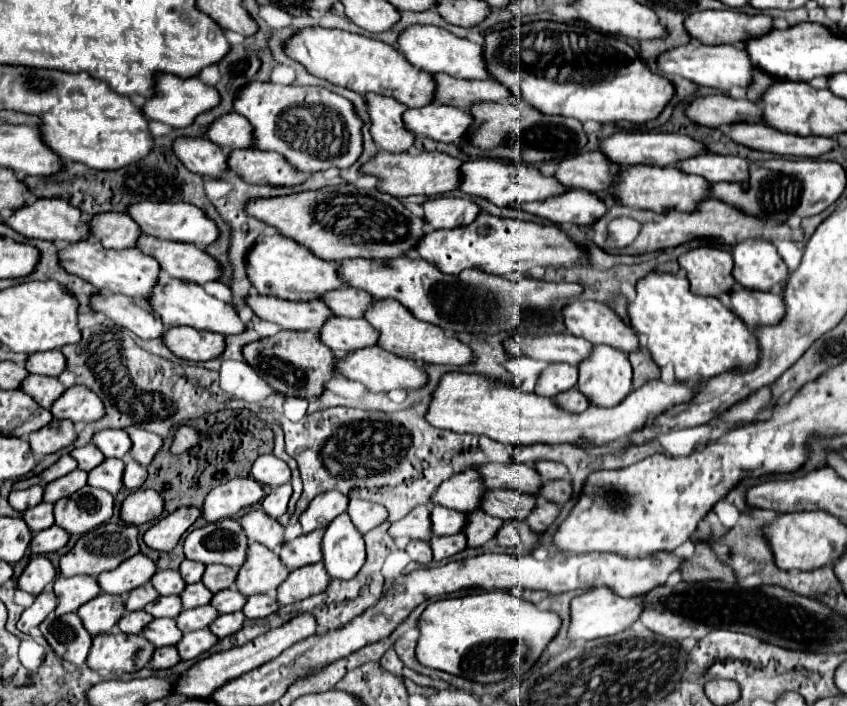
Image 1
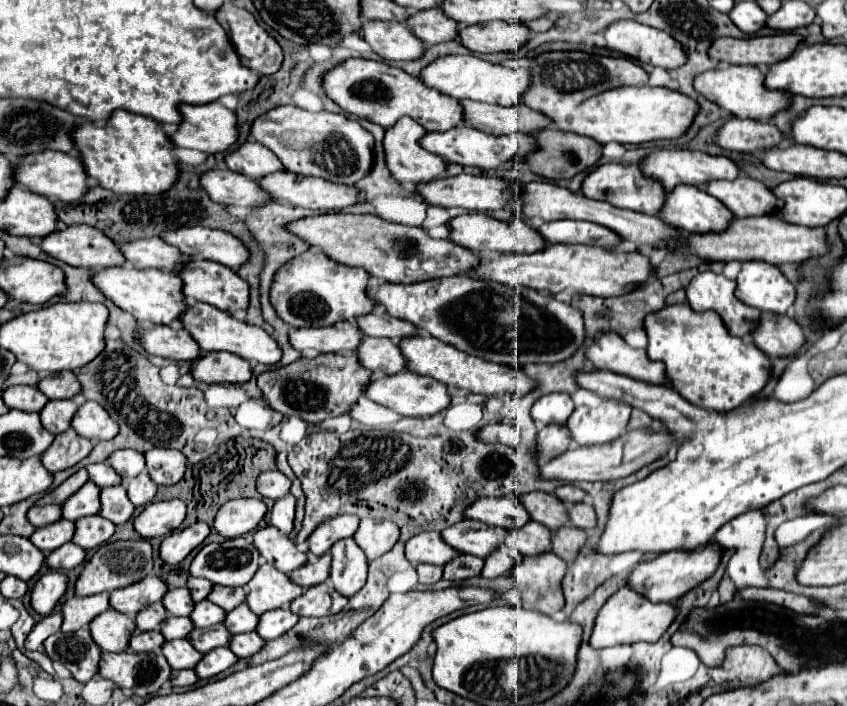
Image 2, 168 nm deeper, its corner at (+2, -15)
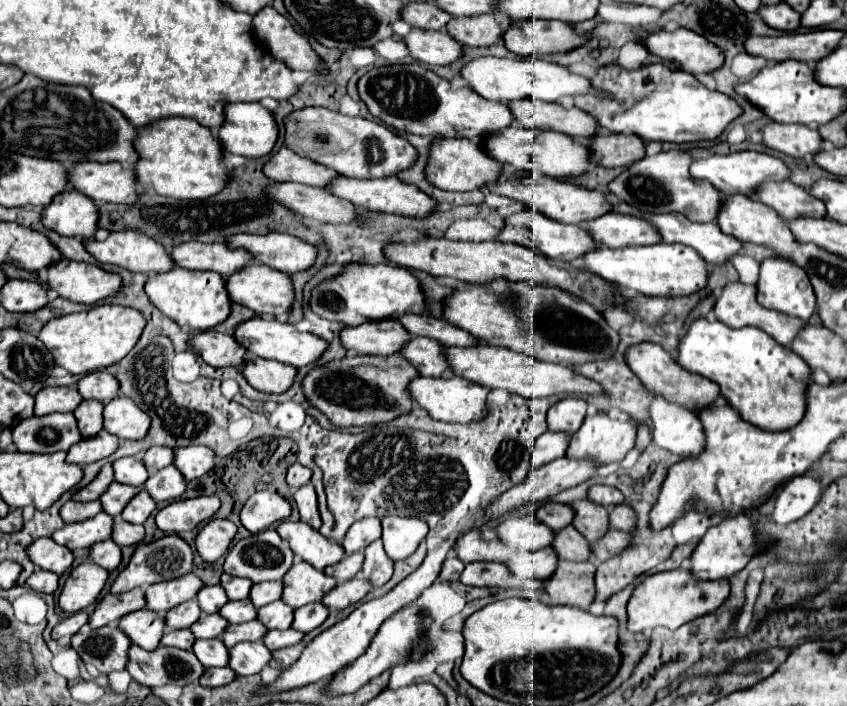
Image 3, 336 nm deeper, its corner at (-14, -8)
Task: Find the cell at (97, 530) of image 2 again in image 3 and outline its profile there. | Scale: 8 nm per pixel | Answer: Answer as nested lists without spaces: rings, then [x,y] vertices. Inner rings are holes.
[[[116,516],[114,520],[116,520],[116,528],[112,528],[112,540],[118,546],[136,546],[138,542],[142,542],[142,538],[144,538],[144,526],[128,524],[120,516]]]

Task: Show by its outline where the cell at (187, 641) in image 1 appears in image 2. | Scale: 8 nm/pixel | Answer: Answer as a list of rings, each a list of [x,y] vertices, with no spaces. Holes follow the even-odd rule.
[[[218,647],[216,651],[210,651],[204,655],[204,659],[196,665],[196,673],[200,679],[208,679],[208,677],[216,677],[222,671],[230,669],[232,665],[238,663],[238,657],[228,651],[228,647]]]

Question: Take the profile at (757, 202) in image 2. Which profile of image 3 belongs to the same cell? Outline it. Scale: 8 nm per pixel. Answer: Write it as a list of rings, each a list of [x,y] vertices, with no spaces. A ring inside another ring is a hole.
[[[782,180],[782,182],[762,182],[754,194],[756,200],[760,200],[762,204],[774,208],[778,212],[780,218],[792,220],[798,216],[810,216],[810,218],[820,218],[824,216],[826,208],[824,204],[810,196],[804,188],[796,186],[790,180]]]

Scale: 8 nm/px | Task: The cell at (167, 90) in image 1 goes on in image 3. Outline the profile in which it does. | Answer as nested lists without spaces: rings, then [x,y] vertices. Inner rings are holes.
[[[236,102],[236,104],[228,104],[224,112],[226,116],[224,116],[224,124],[218,130],[218,140],[224,144],[226,152],[240,154],[246,158],[258,158],[272,152],[272,146],[278,138],[278,126],[270,110],[262,108],[258,102]]]

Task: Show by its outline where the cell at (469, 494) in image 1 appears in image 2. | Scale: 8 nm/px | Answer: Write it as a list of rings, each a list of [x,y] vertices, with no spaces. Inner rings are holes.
[[[516,497],[478,499],[476,503],[472,503],[472,507],[468,507],[466,517],[504,529],[520,529],[530,523],[530,513]]]

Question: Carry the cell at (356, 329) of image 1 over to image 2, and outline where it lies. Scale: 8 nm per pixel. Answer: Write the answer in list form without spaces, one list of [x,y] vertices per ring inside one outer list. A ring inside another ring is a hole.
[[[364,337],[364,343],[360,343],[356,355],[360,363],[364,363],[364,367],[374,371],[378,377],[406,371],[406,359],[400,351],[400,345],[392,339]]]

